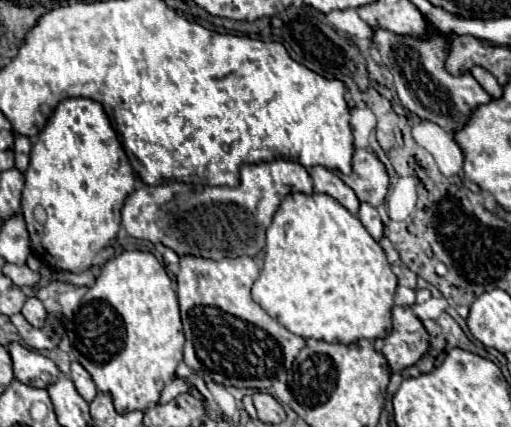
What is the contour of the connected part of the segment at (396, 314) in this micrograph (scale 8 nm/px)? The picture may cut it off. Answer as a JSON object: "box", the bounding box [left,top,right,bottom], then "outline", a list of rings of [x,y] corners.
{"box":[375,307,429,371],"outline":[[[393,307],[393,331],[385,339],[375,339],[375,349],[387,359],[391,371],[415,365],[429,349],[429,335],[409,307]]]}

